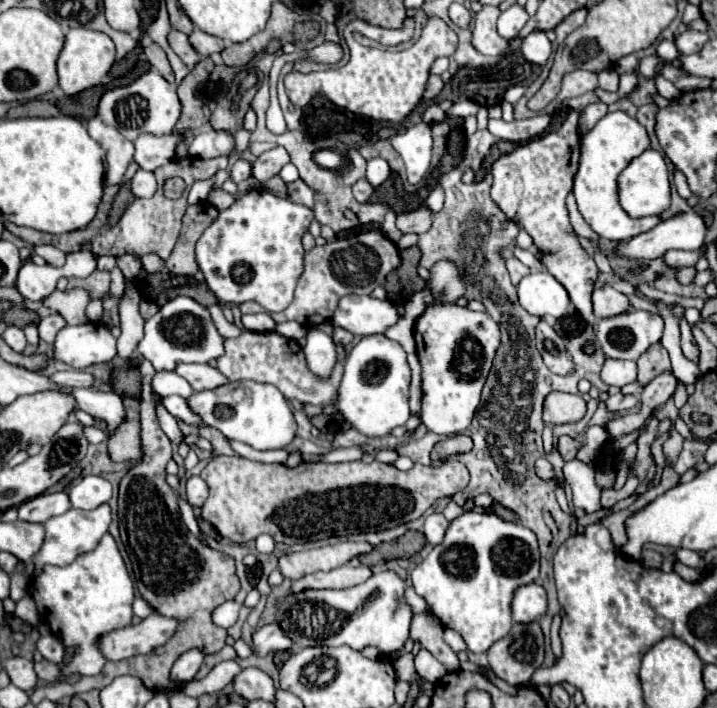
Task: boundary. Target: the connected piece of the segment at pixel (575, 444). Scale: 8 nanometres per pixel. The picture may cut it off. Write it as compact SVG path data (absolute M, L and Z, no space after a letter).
M560 436L560 438L558 438L558 452L562 454L564 462L574 460L574 458L576 458L576 452L578 452L582 446L584 446L584 440L570 438L570 436Z

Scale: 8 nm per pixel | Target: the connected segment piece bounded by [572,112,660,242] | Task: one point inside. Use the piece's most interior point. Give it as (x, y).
(607, 149)

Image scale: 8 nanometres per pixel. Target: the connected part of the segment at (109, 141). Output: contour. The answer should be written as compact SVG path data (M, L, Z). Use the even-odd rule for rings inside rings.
M98 116L88 120L88 134L104 148L106 152L106 184L120 184L128 164L132 162L134 144L126 140L116 128L106 126Z

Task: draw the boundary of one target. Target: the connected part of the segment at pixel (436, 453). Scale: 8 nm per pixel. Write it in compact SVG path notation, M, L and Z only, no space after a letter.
M454 434L454 436L448 436L446 440L438 442L430 454L432 460L442 460L446 456L452 456L452 454L464 454L464 452L470 452L472 450L472 440L470 436L466 434Z

